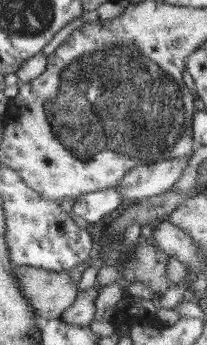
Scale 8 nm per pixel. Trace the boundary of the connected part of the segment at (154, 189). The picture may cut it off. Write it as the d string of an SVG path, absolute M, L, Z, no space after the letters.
M190 156L169 158L166 160L158 161L149 165L138 165L132 168L120 183L117 185L118 191L122 193L122 201L134 200L135 202L140 199L148 197L159 196L162 193L170 190L177 180L180 180L180 176L184 174L186 166L188 166L188 160Z

